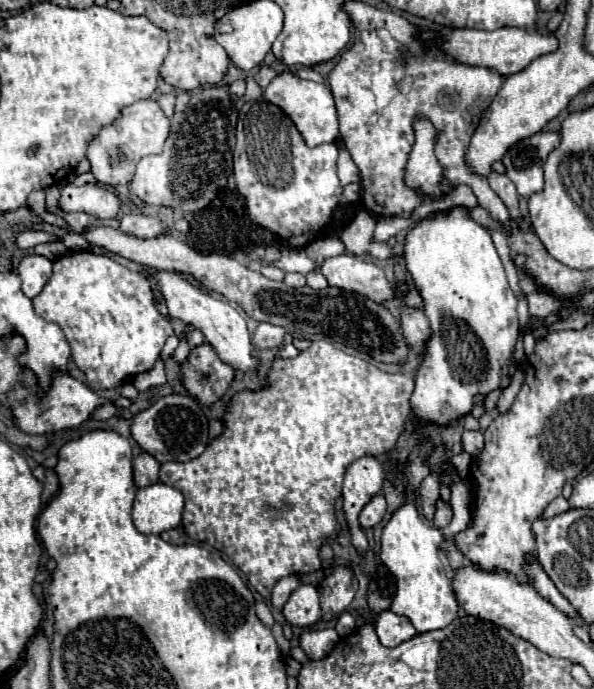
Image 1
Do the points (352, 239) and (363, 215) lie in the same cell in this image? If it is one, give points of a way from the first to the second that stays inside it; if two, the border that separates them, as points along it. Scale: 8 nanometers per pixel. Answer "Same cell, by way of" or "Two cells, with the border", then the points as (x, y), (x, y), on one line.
Same cell, by way of (360, 238)

